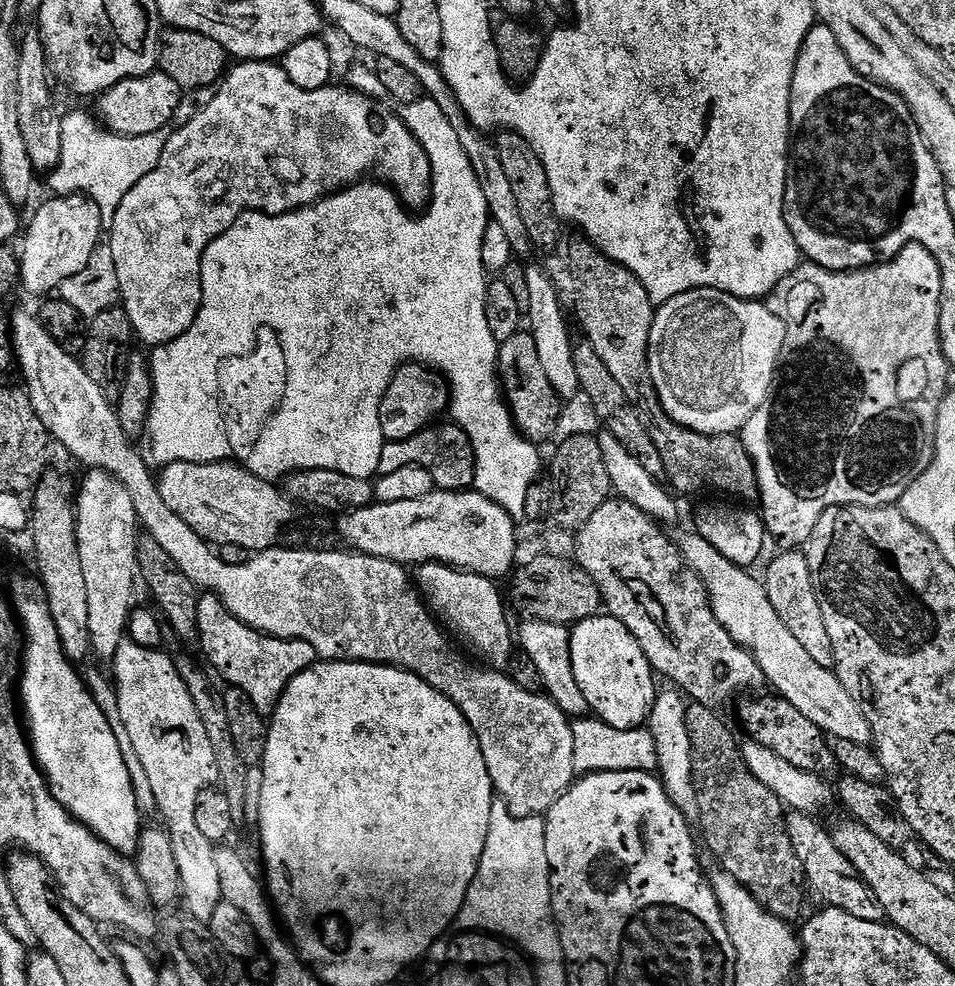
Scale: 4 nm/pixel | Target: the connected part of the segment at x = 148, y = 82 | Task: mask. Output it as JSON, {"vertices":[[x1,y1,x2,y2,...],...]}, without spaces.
{"vertices":[[157,70,145,76,123,80,110,90,101,92,98,97,101,116,99,119,103,127,117,136,141,136,163,132,172,124,174,110,178,110,181,95,182,89,178,82]]}

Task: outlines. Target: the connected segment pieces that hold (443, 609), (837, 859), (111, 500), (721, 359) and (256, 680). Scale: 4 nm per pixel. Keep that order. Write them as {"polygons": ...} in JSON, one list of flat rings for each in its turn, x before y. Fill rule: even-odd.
{"polygons":[[[421,564,418,572,418,591,429,609,457,637,460,635,462,639,469,640,488,659,485,661,489,665,507,665,514,655,514,628,508,625,508,612,504,609,499,590,492,585,495,583,489,577,465,572,451,564]],[[795,810,787,813,788,833,794,842,794,850,798,860,802,862,807,883,824,899,825,905,846,910,846,914,854,914,854,918,862,918,866,922,881,922,885,919,882,902,874,894,874,890,860,876,854,862,838,848,831,831,816,821,815,815]],[[88,470,74,496,78,554,81,555,89,606,89,642,100,662,111,661,128,627,128,614,134,607,132,587,138,584,136,543,138,521,134,498,117,476]],[[695,288,670,298,670,302,655,309,648,351,650,374,660,395,660,405,677,424,704,436,739,433,754,410,766,402,776,380,785,342,784,324,769,310,767,303,743,300,717,288]],[[204,594,197,602,198,644,204,647,204,656,216,667,225,685,242,690,250,702,265,718,276,711,282,694,298,674,302,674,318,657,310,642,283,640,281,636,268,636,230,614,230,610,217,596]]]}

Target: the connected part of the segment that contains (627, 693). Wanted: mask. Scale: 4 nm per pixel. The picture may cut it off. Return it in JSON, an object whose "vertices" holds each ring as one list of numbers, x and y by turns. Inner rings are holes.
{"vertices":[[611,614,591,616,571,629,574,678,588,699,589,709,618,730,647,725,656,705,658,687,653,661,649,660,635,634]]}

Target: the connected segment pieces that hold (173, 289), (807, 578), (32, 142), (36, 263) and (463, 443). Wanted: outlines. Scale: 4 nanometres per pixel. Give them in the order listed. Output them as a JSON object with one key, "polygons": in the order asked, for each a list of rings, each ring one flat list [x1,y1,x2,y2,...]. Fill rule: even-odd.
{"polygons":[[[250,60,247,62,240,62,235,65,231,71,223,77,222,83,216,88,216,97,210,102,210,106,206,106,206,110,202,110,202,114,198,114,198,118,194,118,190,122,179,125,169,135,166,142,166,150,162,150,162,158,158,162,158,166,154,170,150,170,150,174,146,174,146,178,142,178,142,182,138,182,138,186,134,186,134,190,130,190,130,194,126,194,126,198,122,198,122,206,118,206,118,214,114,214,114,222,110,229,110,243,114,250,114,267,118,269,118,286,120,287,120,300,126,315,130,318,132,323,132,330,137,341,140,340,144,344,148,344,149,349,158,348,161,344,169,344,174,342,174,338,178,338,182,334,186,334,186,330,190,330,190,326,194,326,194,318,198,318,198,310,202,306,202,274,200,273,200,263,204,257,204,252,210,246,210,242,214,242,214,238,221,236,226,230,230,230,230,226,234,226,234,222,243,212,265,212,271,216,277,216,283,212,297,212,299,208,305,208,311,204,317,204,325,196,339,192,341,188,347,188,354,184,359,184,365,179,364,172,377,172,381,181,387,182,394,189,400,201,404,203,404,207,409,210,424,210,427,209,432,199,432,163,426,154,423,144,414,138,414,134,404,125,403,119,399,115,396,116,392,112,383,112,379,108,377,101,371,96,365,96,363,92,357,92,351,87,343,86,344,88,336,88,337,86,329,86,326,88,319,88,318,90,302,90,298,86,294,86,294,82,290,82,290,78,285,74,283,67,276,62,265,62,262,60]],[[800,551,784,552,781,556,774,557,772,565,768,568,766,587,768,596,776,601,780,615,794,630,798,642,802,642,802,646,806,646,806,650,810,650,810,654,818,663,831,665,834,660,832,643,824,611,820,605,820,594,816,591,816,580,812,576,807,555]],[[39,27,28,28,19,37,20,53,18,54,18,123,22,125,22,138,26,138,26,151,30,154,30,162,41,173,51,173,60,160,62,148,62,126,60,125,61,113,56,113,56,100,52,97,52,84,50,69,44,43,40,37]],[[53,195,51,199,33,214,29,224,27,221,26,231,22,236,24,249,19,249,18,252,19,283,22,288,24,284,26,291,33,292,39,298,55,293,62,282,66,282,66,278,74,278,74,274,86,270,90,254,94,254,94,250,102,243,100,211,89,196]],[[437,422,422,429,405,440,389,440,382,450,382,458,378,458,380,476,394,474,406,466,422,466,430,470,436,488,445,492,462,492,471,489,476,482,476,459,474,446,459,424,455,422]]]}

